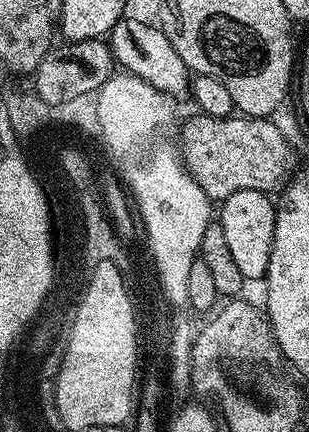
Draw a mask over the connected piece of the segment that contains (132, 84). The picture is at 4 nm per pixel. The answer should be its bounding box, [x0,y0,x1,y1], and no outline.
[100,71,213,306]

